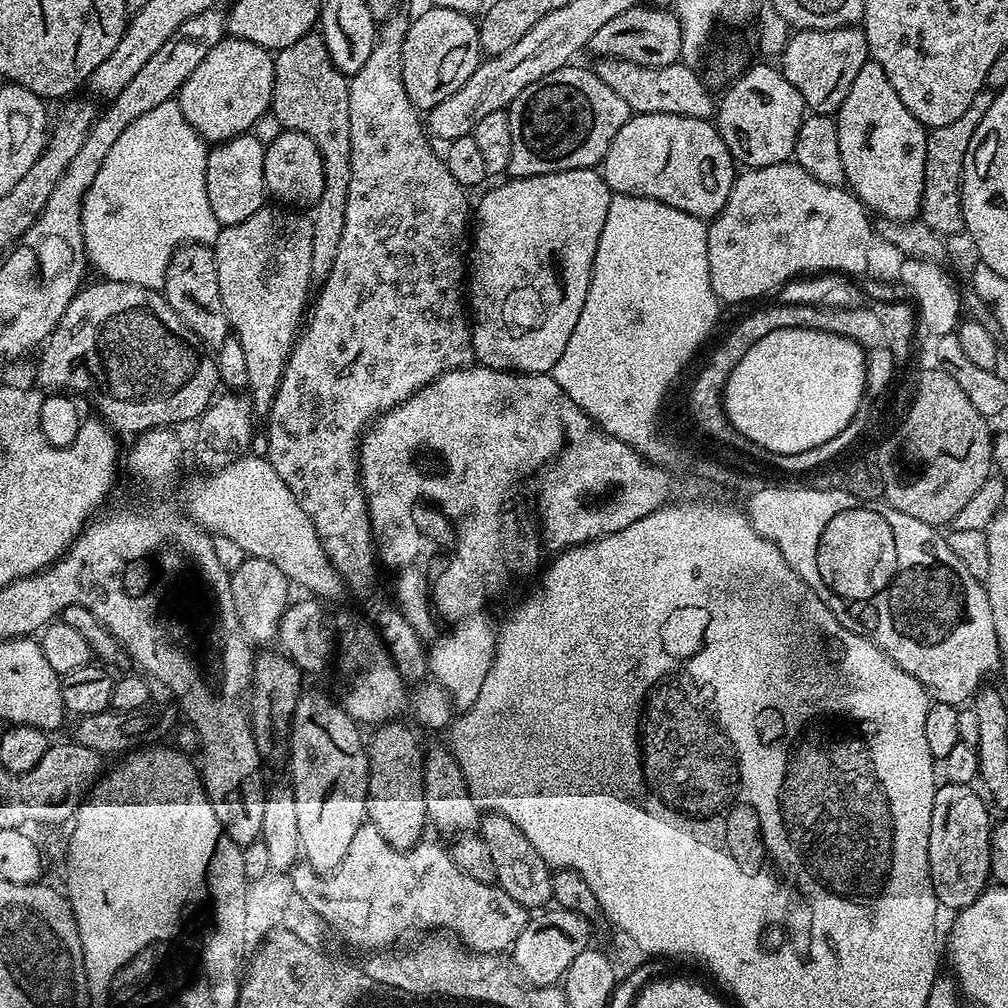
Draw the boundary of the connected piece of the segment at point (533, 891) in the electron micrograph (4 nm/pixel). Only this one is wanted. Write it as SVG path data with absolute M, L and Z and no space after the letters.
M485 813L481 817L478 834L492 854L497 887L529 912L535 912L553 901L551 868L531 845L530 840L508 818L496 813Z

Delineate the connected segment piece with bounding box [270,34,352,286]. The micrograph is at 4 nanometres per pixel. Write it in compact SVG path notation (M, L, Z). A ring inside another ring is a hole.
M309 34L298 38L294 46L279 49L274 56L274 86L270 111L282 122L285 129L300 131L308 135L317 144L325 166L325 189L310 212L314 250L310 254L310 274L312 284L319 286L326 282L330 270L334 266L334 258L338 258L338 242L342 242L342 226L346 226L346 198L350 194L350 98L348 86L350 80L343 72L339 72L328 56L324 37Z

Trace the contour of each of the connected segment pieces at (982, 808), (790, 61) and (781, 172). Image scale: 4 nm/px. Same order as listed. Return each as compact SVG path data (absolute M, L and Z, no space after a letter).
M941 783L934 794L934 814L930 814L930 878L934 894L941 905L951 910L970 906L989 887L992 863L992 829L994 820L988 817L988 808L984 800L975 792L975 787L966 784Z
M863 27L831 30L806 28L789 35L788 45L779 57L778 67L815 115L835 117L846 94L850 94L850 86L854 86L854 78L858 78L858 70L862 70L869 60Z
M785 162L766 166L765 168L750 168L737 175L734 186L730 190L730 198L720 215L707 225L708 229L708 269L710 270L710 286L714 290L716 299L728 304L740 304L743 300L756 300L767 292L775 293L781 285L801 274L843 273L854 274L857 268L864 264L865 245L867 243L867 227L871 223L864 223L870 216L867 208L857 196L852 195L847 187L835 188L826 186L826 182L818 182L818 178L810 178L806 170L802 170L795 162Z

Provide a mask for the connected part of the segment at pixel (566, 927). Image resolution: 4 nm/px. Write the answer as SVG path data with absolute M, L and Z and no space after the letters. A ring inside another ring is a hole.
M556 910L553 916L541 920L529 919L528 925L512 943L510 957L521 972L523 983L534 988L551 988L563 981L566 970L584 948L589 947L588 924L583 915L571 910Z

